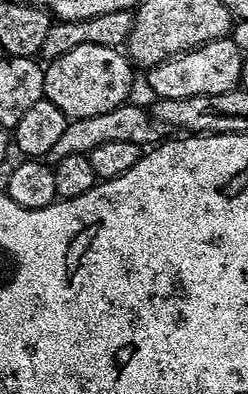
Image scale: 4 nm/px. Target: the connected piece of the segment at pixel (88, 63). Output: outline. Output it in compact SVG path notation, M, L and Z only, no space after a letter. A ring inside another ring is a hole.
M84 45L75 47L75 51L67 51L67 55L59 55L59 59L48 62L45 71L44 100L55 103L63 115L74 121L91 119L91 115L103 115L103 111L111 111L115 107L126 104L130 100L129 92L133 89L134 66L128 56L120 48L112 49L102 45Z

